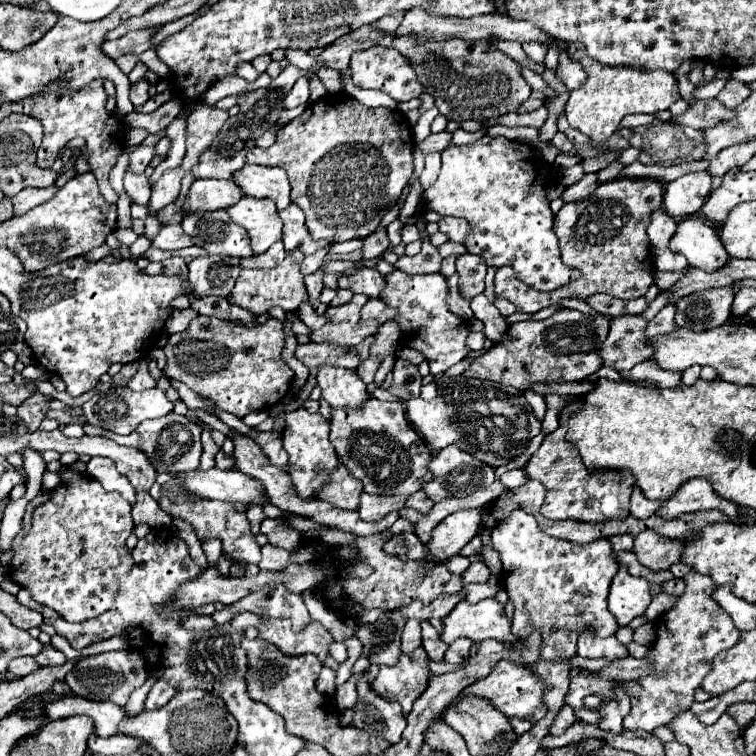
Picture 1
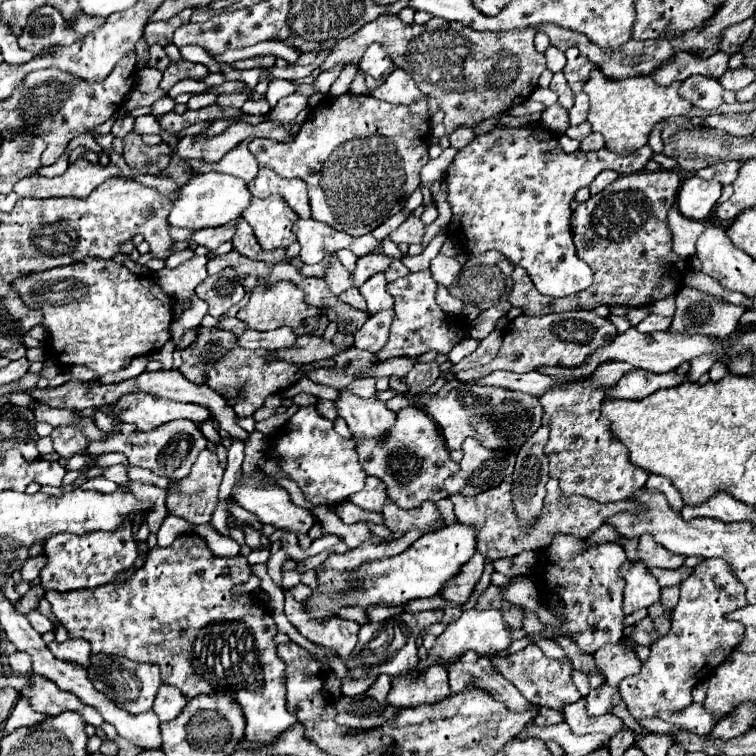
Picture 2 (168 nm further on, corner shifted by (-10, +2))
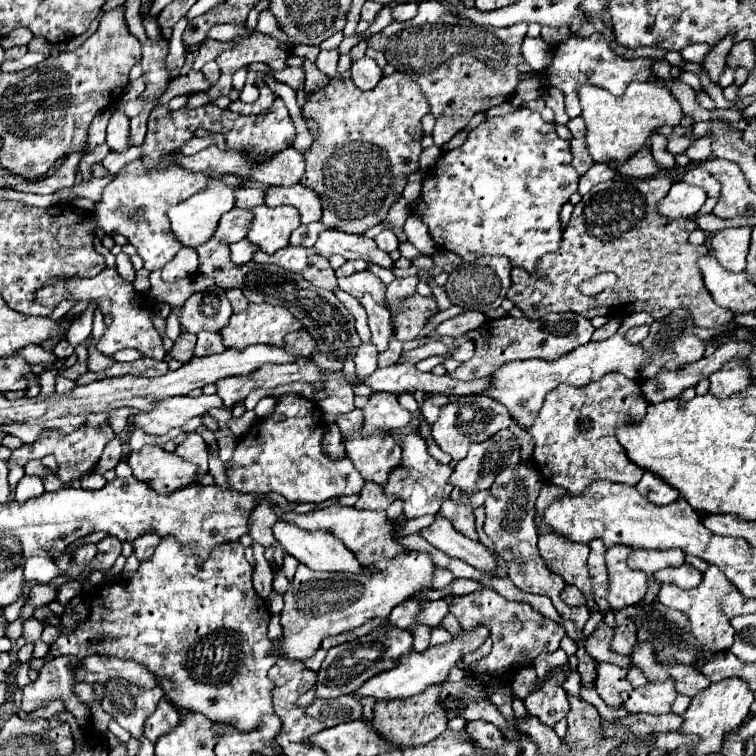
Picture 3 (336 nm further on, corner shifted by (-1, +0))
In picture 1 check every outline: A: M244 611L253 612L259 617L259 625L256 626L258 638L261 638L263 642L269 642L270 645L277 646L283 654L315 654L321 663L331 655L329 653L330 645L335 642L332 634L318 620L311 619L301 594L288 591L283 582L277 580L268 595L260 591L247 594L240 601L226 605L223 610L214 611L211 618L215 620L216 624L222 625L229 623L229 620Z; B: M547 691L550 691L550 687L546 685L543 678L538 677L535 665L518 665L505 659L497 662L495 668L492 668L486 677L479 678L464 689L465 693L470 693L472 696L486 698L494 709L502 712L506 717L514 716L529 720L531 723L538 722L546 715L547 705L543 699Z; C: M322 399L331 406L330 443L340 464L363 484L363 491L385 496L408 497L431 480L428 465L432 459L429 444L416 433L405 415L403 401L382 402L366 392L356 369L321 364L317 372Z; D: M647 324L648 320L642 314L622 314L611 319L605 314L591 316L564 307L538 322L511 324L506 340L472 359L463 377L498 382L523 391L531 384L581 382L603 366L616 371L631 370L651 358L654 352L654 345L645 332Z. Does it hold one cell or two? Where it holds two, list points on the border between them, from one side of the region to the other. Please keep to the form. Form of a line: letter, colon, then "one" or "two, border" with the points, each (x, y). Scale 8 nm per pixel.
A: two, border (256, 614), (259, 612), (272, 616), (286, 617), (295, 630), (301, 629), (310, 618)
B: one
C: two, border (369, 395), (354, 408), (340, 406), (331, 409)
D: two, border (611, 319), (608, 322), (607, 335), (599, 349), (603, 365)

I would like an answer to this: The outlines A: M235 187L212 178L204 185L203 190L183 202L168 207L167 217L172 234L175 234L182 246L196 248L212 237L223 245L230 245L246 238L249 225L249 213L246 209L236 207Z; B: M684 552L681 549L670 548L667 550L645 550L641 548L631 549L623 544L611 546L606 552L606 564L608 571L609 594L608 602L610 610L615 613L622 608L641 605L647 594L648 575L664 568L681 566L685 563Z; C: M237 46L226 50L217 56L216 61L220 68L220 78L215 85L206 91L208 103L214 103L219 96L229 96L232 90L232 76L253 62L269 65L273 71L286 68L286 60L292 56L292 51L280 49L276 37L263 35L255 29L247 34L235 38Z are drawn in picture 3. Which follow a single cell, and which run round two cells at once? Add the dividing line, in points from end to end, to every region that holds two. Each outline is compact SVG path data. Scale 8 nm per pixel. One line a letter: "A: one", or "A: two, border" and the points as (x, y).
A: two, border (235, 207), (233, 206), (219, 219), (213, 232), (214, 236)
B: two, border (632, 549), (625, 561), (631, 567), (640, 569), (648, 574)
C: one

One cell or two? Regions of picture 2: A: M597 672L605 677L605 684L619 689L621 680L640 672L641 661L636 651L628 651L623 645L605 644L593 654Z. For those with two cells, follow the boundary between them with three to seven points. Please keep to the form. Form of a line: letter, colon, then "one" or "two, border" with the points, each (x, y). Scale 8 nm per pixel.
A: one

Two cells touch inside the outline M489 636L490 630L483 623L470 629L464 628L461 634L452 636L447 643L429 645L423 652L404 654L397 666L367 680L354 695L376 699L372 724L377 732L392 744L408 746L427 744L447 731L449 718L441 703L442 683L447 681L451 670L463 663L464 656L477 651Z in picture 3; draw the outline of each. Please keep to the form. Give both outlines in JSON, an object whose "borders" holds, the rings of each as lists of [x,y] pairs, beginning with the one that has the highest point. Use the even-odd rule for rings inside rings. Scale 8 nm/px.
{"borders":[[[[478,623],[477,626],[470,629],[464,628],[461,630],[461,634],[452,636],[447,643],[438,644],[438,646],[429,645],[423,652],[411,651],[408,654],[404,654],[397,666],[367,680],[361,688],[354,692],[354,695],[356,697],[371,696],[376,701],[416,696],[420,692],[425,691],[430,684],[446,682],[451,670],[458,668],[459,663],[463,663],[464,656],[475,652],[475,650],[477,651],[489,636],[490,630],[488,630],[487,626],[484,626],[483,623]]],[[[430,684],[425,691],[410,698],[377,701],[373,707],[372,724],[385,740],[397,746],[427,744],[447,731],[448,716],[441,701],[442,684]]]]}

